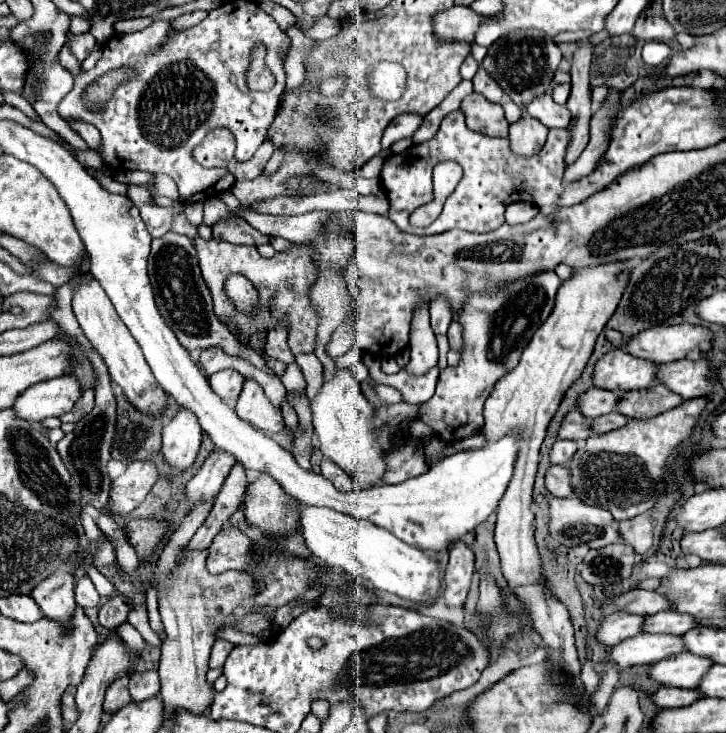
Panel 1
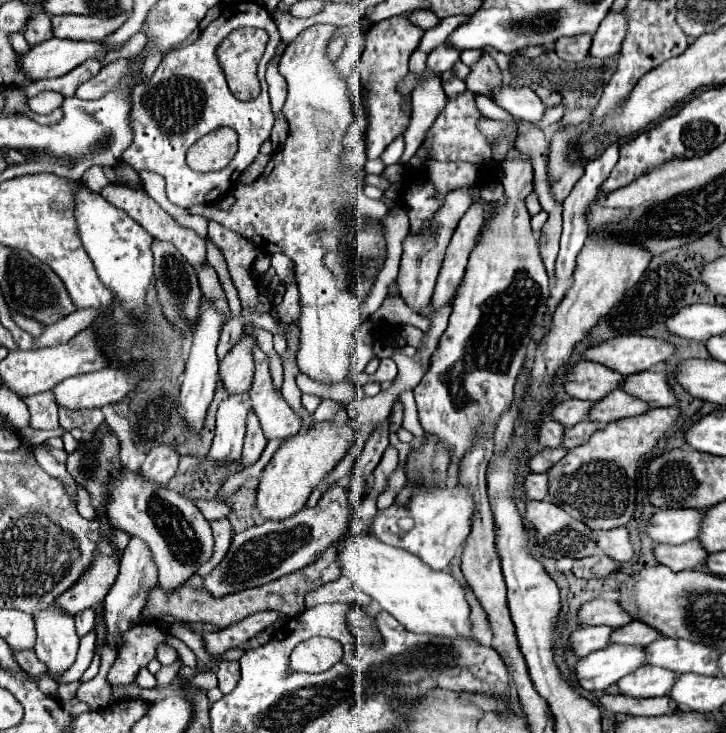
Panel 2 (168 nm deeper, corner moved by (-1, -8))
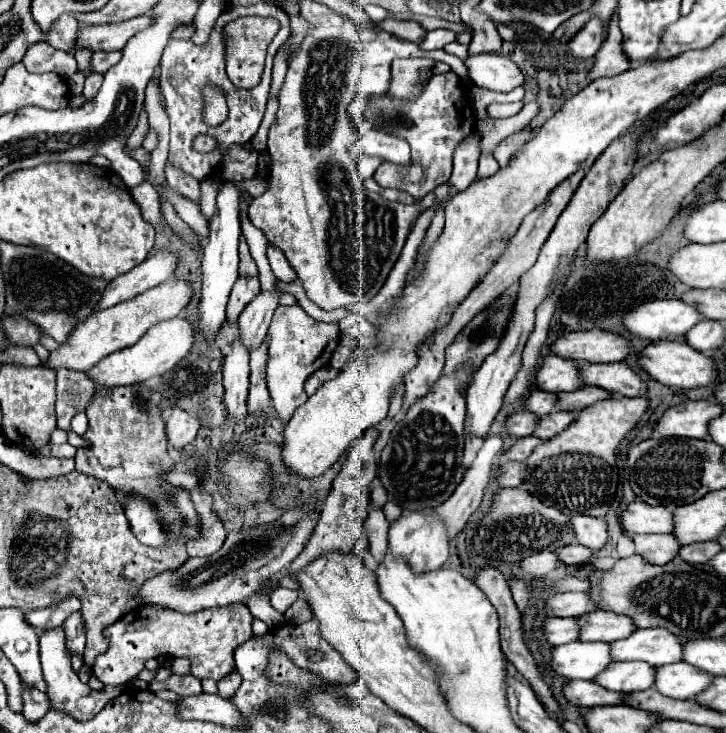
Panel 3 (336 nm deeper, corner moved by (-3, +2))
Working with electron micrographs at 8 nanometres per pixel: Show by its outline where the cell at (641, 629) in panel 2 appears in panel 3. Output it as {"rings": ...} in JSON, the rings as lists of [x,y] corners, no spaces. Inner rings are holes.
{"rings":[[[604,610],[586,614],[586,618],[578,618],[578,622],[582,642],[616,642],[620,638],[628,638],[636,630],[632,618]]]}

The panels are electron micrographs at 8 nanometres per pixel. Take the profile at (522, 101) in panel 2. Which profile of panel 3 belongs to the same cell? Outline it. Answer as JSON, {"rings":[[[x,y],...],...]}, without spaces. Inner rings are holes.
{"rings":[[[478,54],[464,60],[470,72],[470,80],[492,92],[510,92],[518,86],[524,86],[524,74],[520,68],[506,56],[500,54]]]}

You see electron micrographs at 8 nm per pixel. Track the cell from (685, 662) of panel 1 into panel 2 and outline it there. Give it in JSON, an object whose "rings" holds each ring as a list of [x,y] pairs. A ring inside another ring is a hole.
{"rings":[[[644,666],[638,668],[638,672],[632,672],[630,676],[624,676],[618,680],[618,690],[624,696],[632,698],[654,698],[654,696],[666,696],[672,688],[678,674],[658,668],[658,666]]]}

